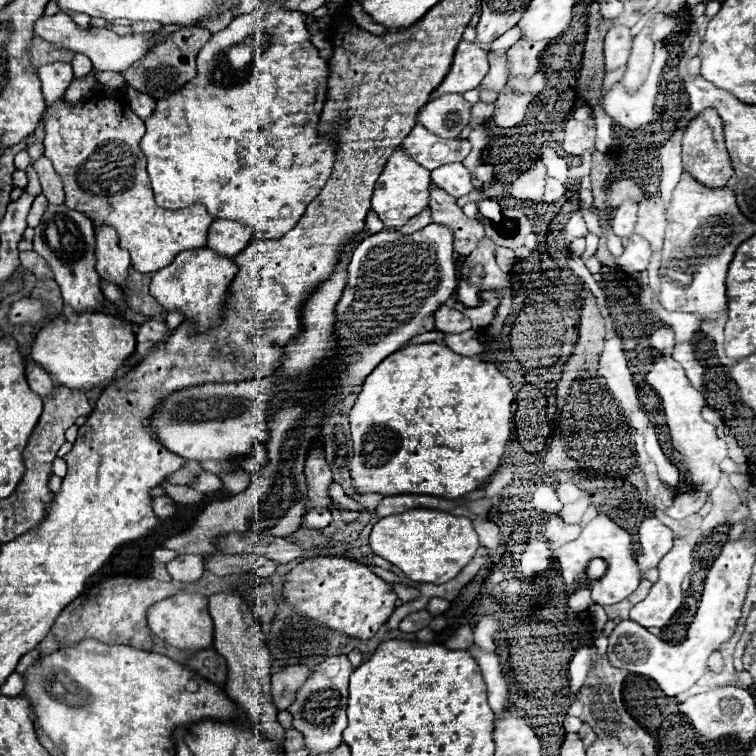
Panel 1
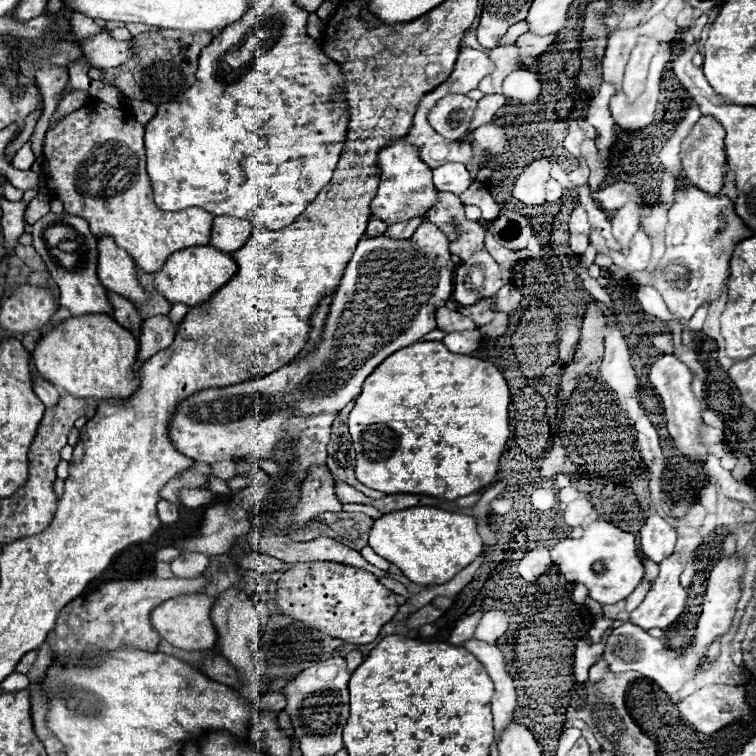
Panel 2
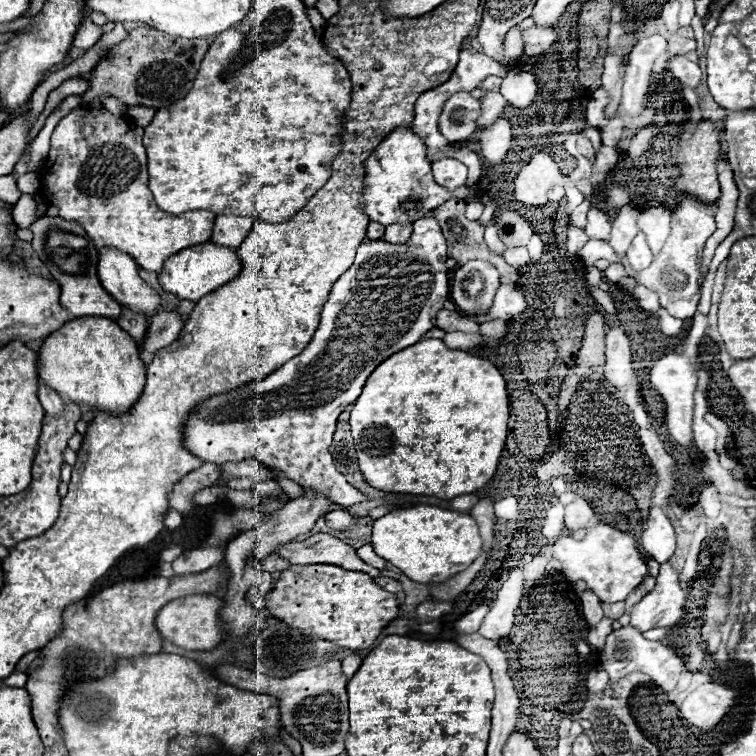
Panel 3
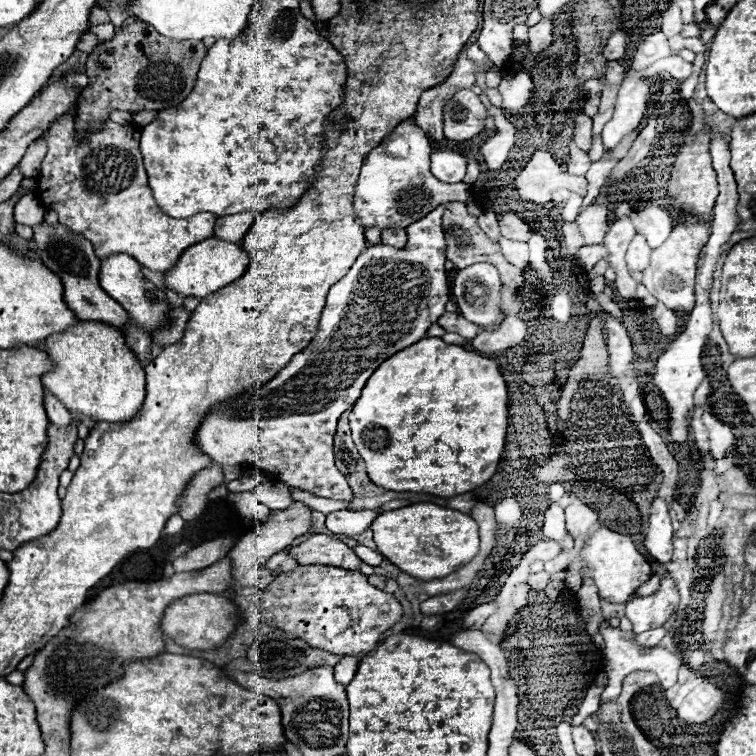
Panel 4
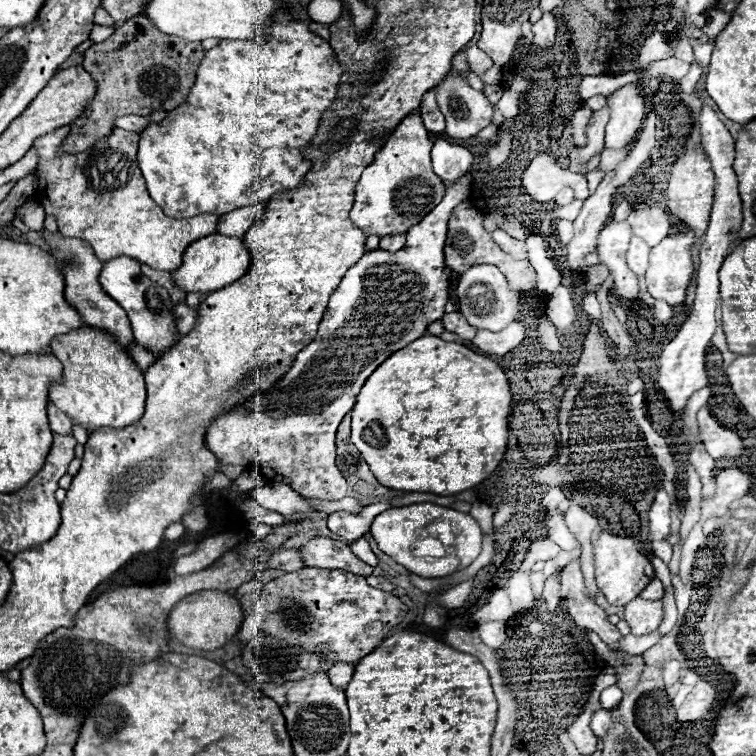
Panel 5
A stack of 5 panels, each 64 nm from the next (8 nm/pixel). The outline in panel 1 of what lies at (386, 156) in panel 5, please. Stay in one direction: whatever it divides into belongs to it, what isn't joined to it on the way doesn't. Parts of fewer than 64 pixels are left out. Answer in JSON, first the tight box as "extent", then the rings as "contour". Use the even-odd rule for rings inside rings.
{"extent":[372,148,430,228],"contour":[[[398,148],[386,162],[384,172],[376,182],[376,190],[372,196],[372,210],[380,216],[380,220],[388,228],[404,226],[410,218],[414,218],[418,212],[422,212],[428,206],[430,200],[428,186],[430,186],[430,170],[414,162],[402,148]]]}

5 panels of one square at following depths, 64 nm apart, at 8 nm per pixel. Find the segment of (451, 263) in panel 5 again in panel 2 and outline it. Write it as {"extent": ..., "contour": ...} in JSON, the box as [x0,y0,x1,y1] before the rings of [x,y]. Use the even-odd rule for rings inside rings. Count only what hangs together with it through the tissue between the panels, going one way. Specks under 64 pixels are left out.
{"extent":[428,192,484,260],"contour":[[[438,192],[438,202],[428,210],[428,220],[434,222],[450,240],[450,252],[460,260],[470,258],[484,244],[484,228],[464,216],[464,208],[456,194]]]}

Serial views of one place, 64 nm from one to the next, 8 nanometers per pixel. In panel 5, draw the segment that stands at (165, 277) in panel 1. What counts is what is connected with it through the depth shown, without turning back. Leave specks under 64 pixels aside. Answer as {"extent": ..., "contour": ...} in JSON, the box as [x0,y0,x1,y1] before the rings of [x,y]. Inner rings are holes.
{"extent":[172,234,250,294],"contour":[[[212,234],[212,236],[206,236],[202,240],[192,242],[184,250],[182,264],[180,264],[180,268],[176,268],[172,272],[172,280],[184,292],[210,294],[210,292],[224,288],[226,284],[242,278],[248,268],[250,268],[250,252],[248,252],[242,238],[228,238],[228,236]]]}

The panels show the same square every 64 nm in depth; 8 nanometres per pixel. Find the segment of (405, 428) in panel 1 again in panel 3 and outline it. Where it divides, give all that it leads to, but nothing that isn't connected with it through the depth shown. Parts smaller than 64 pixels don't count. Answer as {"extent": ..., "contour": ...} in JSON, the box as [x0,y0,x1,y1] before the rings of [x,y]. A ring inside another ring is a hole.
{"extent":[350,340,508,500],"contour":[[[420,340],[392,354],[370,374],[350,412],[352,438],[360,472],[368,486],[396,494],[426,494],[442,500],[472,494],[496,474],[508,436],[508,392],[498,368],[462,350],[450,350],[442,340]]]}

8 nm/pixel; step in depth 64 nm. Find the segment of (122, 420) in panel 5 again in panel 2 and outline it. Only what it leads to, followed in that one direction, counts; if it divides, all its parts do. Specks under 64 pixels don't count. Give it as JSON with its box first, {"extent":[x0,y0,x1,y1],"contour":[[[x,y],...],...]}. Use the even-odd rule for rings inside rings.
{"extent":[32,314,138,398],"contour":[[[86,314],[86,316],[72,316],[62,320],[52,330],[44,332],[32,352],[32,362],[36,370],[50,380],[56,388],[82,398],[126,398],[136,388],[136,354],[138,354],[138,342],[132,332],[128,332],[124,326],[120,326],[114,318],[106,314]]]}

